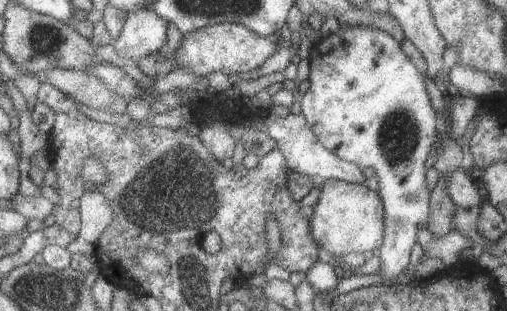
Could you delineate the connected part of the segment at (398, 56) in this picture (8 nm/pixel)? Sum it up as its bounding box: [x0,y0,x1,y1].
[298,25,436,286]

